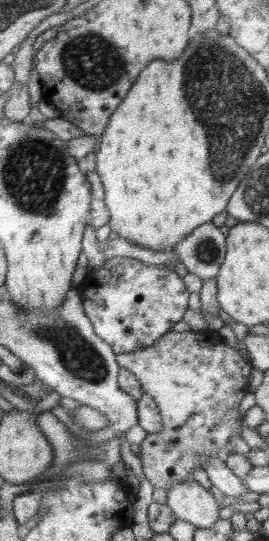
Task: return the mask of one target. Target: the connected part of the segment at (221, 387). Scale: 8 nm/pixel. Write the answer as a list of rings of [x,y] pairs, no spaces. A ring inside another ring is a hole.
[[[169,330],[145,348],[115,354],[115,360],[137,378],[141,390],[155,401],[160,414],[161,431],[147,433],[138,452],[142,472],[153,487],[166,490],[175,482],[190,478],[191,472],[201,466],[201,458],[213,458],[220,451],[230,451],[229,438],[241,432],[239,401],[247,392],[248,377],[253,368],[235,349],[223,343],[216,331],[181,333]]]

